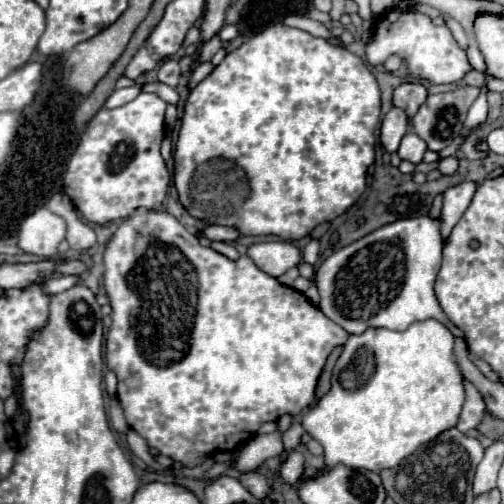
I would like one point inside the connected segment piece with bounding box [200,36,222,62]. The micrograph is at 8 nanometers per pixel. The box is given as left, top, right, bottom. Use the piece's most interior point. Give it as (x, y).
(210, 48)

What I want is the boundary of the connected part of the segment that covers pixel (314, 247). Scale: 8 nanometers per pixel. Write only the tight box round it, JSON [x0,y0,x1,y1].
[302,240,320,264]

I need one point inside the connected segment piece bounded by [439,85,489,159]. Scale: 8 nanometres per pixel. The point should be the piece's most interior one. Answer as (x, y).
(477, 114)

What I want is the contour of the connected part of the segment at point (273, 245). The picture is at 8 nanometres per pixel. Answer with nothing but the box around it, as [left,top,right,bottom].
[246,240,300,276]

